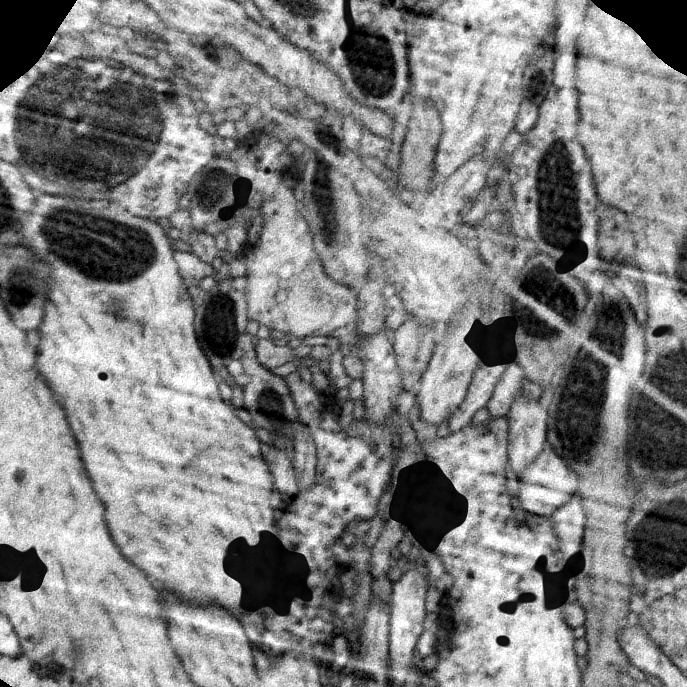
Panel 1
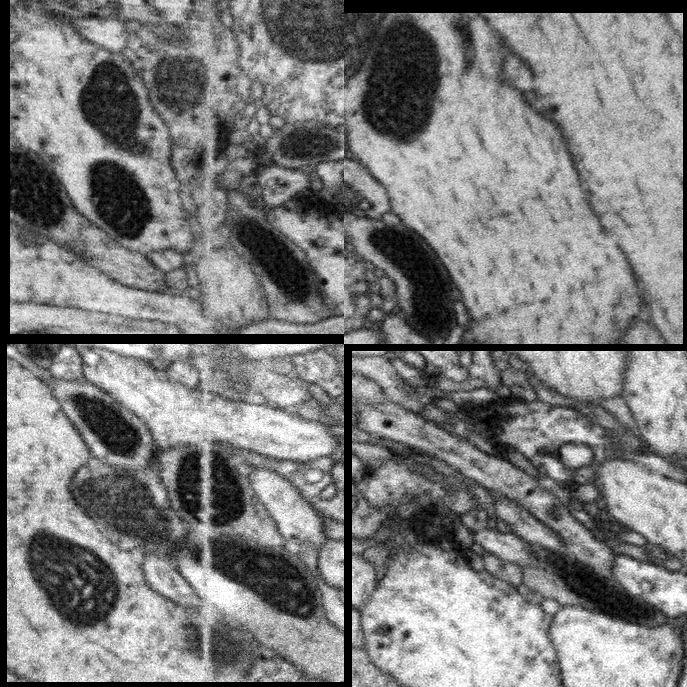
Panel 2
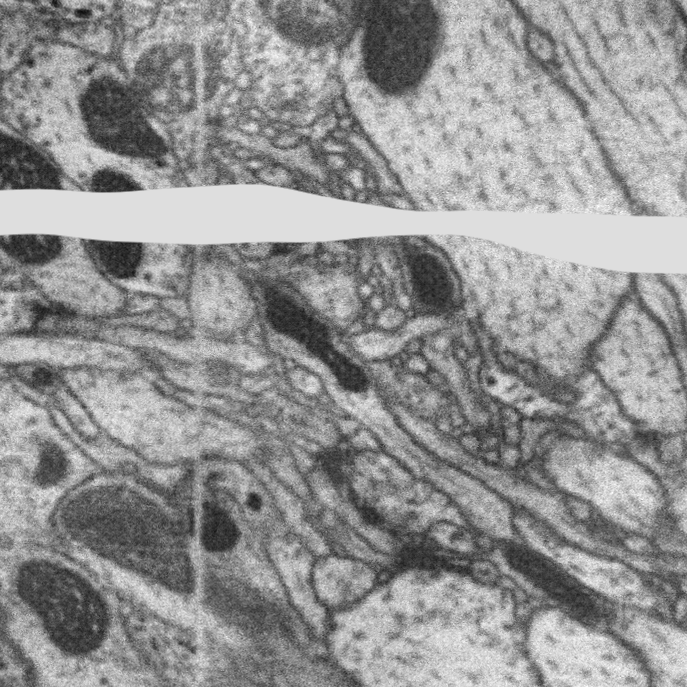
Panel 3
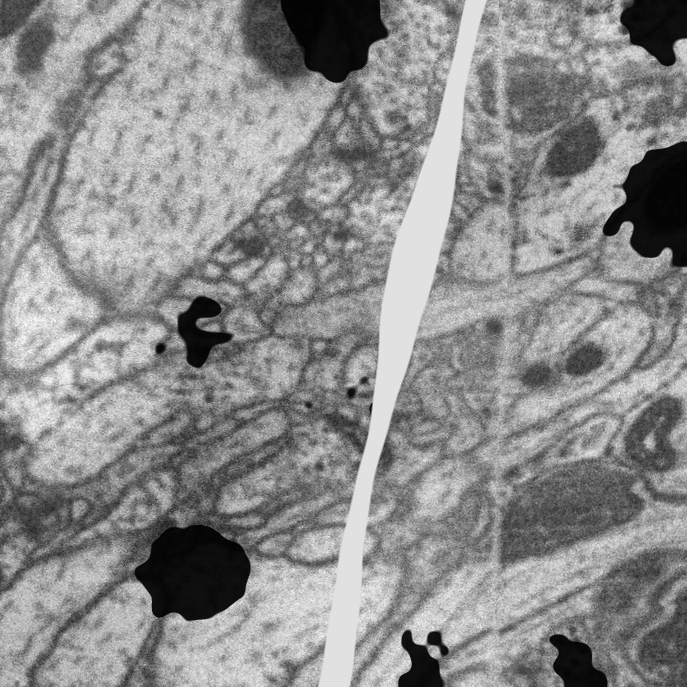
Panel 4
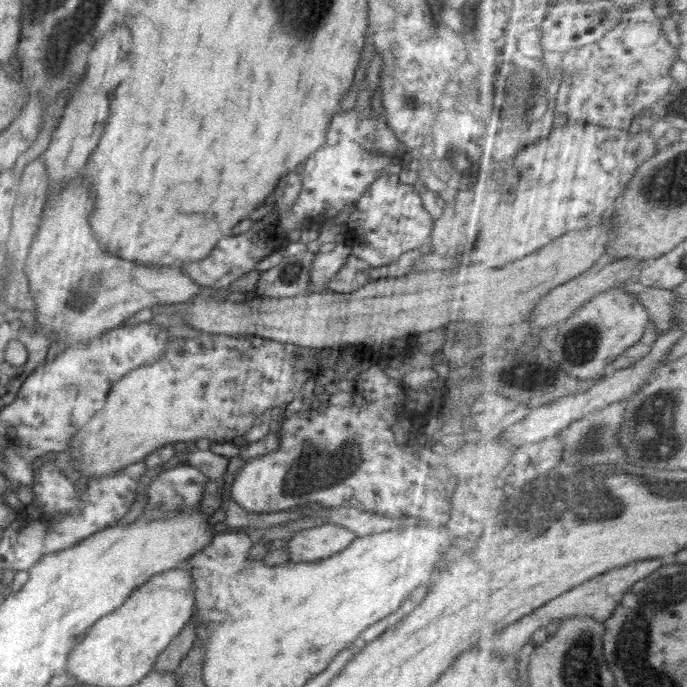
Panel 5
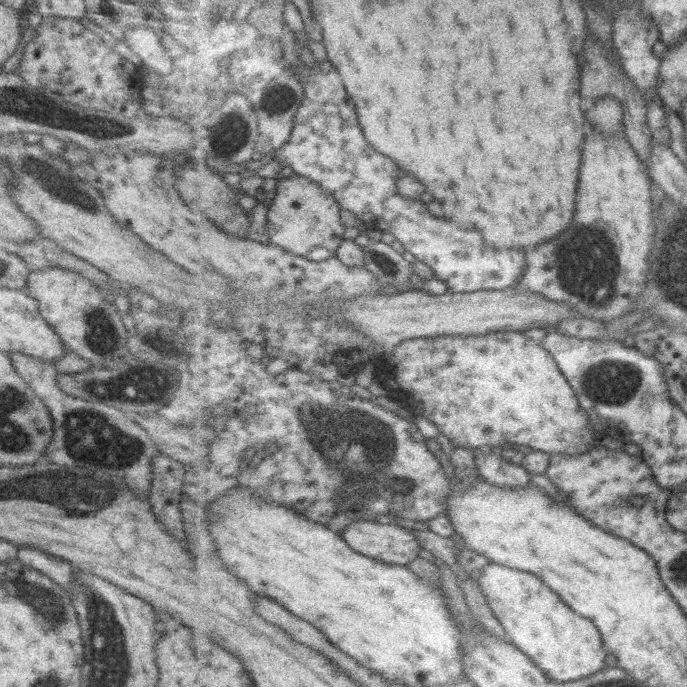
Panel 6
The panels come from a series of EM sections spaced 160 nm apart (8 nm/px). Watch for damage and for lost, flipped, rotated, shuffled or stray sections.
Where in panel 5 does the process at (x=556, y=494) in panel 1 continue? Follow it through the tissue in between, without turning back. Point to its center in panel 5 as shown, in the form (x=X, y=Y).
(x=325, y=540)

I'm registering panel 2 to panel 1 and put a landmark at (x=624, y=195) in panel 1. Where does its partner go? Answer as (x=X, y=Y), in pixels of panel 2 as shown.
(x=64, y=477)

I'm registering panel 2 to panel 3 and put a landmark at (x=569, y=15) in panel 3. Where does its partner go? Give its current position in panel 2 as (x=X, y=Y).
(x=564, y=45)

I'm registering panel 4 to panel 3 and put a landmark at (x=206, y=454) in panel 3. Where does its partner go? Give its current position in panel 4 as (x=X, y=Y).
(x=490, y=447)

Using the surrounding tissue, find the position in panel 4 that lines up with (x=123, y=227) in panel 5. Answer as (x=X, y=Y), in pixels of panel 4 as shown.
(x=106, y=224)

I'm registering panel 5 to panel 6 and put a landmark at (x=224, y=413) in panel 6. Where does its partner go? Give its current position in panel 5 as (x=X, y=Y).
(x=462, y=413)

